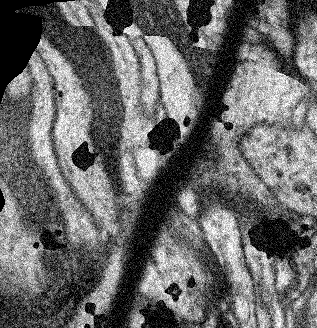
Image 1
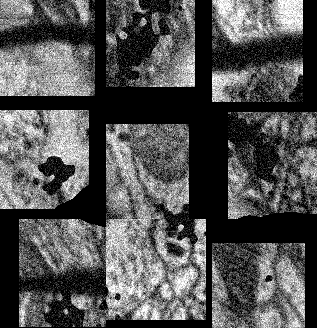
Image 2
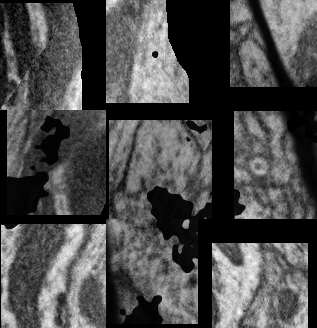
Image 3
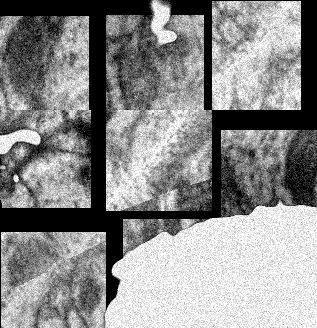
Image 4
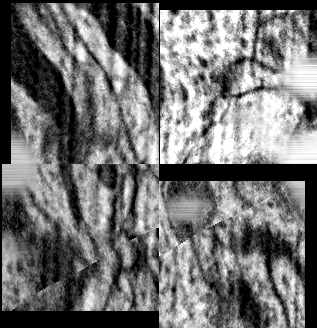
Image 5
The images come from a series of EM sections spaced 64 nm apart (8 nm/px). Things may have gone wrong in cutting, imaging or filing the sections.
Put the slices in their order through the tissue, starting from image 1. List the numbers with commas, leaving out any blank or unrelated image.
1, 5, 4, 3, 2

